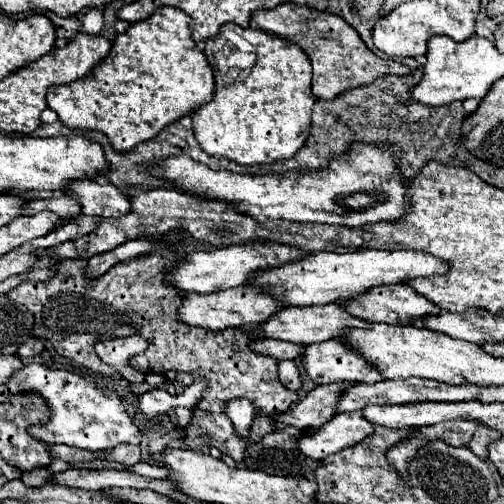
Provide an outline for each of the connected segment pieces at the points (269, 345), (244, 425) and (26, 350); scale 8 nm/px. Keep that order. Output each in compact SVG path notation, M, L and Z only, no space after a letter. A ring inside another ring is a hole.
M252 340L250 342L250 350L254 350L260 356L272 356L276 360L280 358L298 358L302 354L302 346L300 344L292 344L292 342L284 342L284 340Z
M232 398L226 402L226 416L232 420L240 436L248 436L248 430L256 418L256 408L248 398Z
M28 338L28 340L18 348L18 356L20 356L20 358L32 358L32 356L40 354L42 350L44 350L42 340L38 340L38 338Z

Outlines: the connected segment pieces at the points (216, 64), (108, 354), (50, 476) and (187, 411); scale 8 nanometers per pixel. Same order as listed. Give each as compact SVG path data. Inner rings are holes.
M236 26L236 34L218 34L214 38L208 38L204 42L204 54L214 70L214 96L212 102L198 106L190 114L194 124L194 136L204 152L248 166L272 164L282 158L292 158L292 154L296 154L308 140L312 104L316 102L310 88L312 64L308 56L292 42L252 26Z
M124 336L124 338L110 338L110 340L100 340L94 344L96 354L114 366L122 378L128 382L144 382L144 374L138 370L128 368L128 358L144 352L148 348L148 340L142 336Z
M40 468L40 470L32 470L32 472L22 472L22 478L24 486L28 488L40 488L40 486L46 486L54 480L54 472L46 470L46 468Z
M174 408L174 416L176 416L176 422L180 428L186 428L190 424L192 414L194 414L192 408Z

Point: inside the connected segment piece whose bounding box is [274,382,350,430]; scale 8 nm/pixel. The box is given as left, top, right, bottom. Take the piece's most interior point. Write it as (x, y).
(315, 408)

